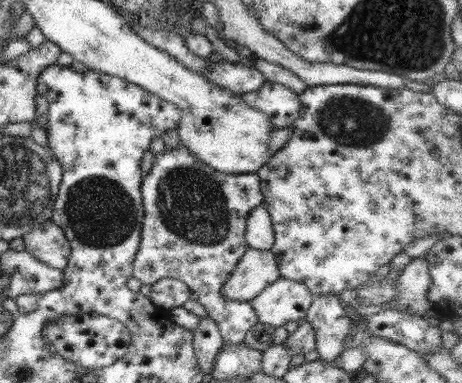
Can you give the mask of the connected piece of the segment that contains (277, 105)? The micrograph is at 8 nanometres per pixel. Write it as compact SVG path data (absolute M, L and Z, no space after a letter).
M265 81L257 91L238 96L249 107L267 115L272 130L287 128L297 119L298 93L281 84Z

